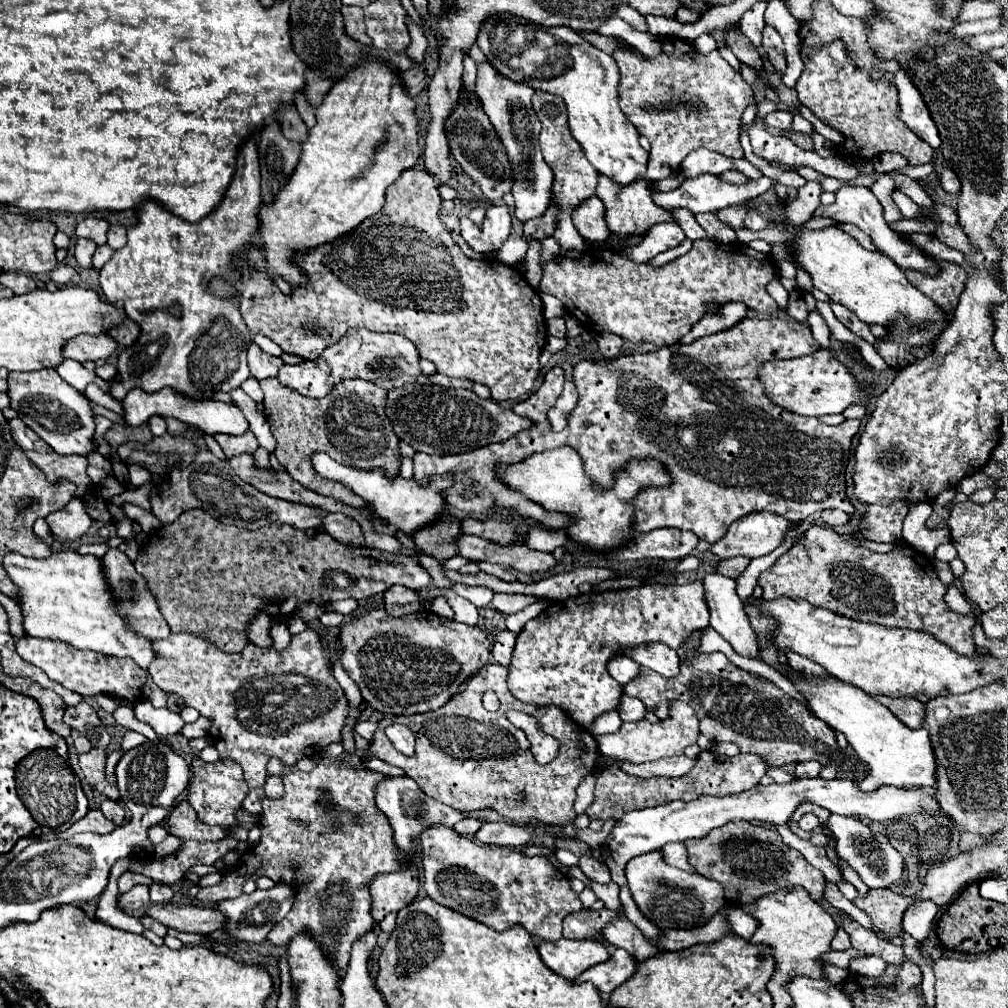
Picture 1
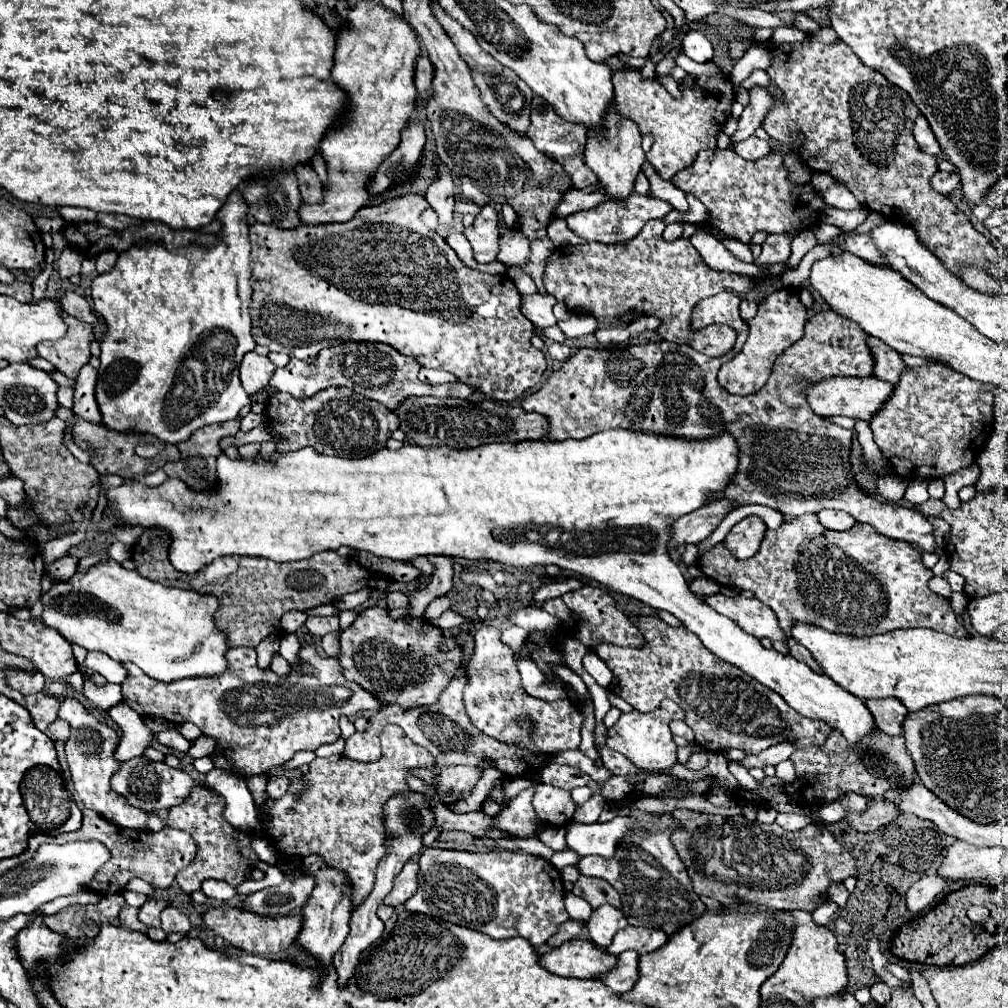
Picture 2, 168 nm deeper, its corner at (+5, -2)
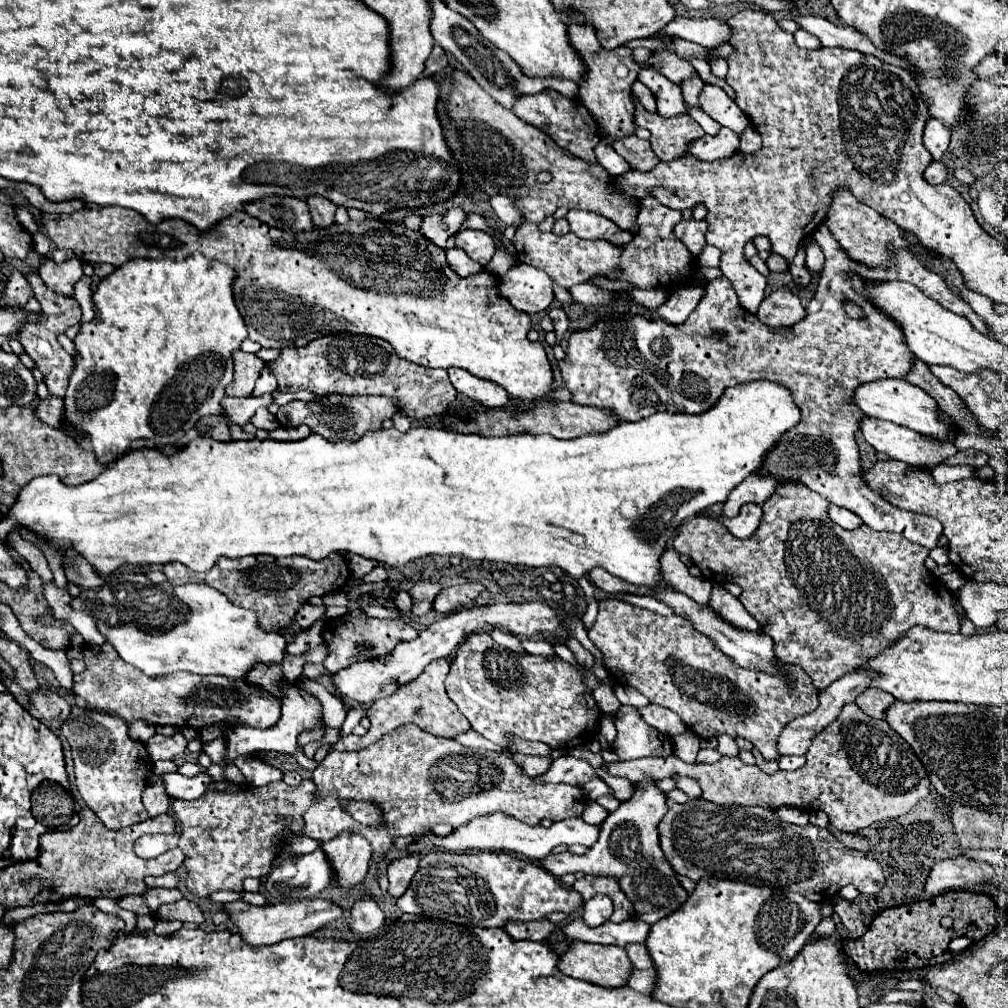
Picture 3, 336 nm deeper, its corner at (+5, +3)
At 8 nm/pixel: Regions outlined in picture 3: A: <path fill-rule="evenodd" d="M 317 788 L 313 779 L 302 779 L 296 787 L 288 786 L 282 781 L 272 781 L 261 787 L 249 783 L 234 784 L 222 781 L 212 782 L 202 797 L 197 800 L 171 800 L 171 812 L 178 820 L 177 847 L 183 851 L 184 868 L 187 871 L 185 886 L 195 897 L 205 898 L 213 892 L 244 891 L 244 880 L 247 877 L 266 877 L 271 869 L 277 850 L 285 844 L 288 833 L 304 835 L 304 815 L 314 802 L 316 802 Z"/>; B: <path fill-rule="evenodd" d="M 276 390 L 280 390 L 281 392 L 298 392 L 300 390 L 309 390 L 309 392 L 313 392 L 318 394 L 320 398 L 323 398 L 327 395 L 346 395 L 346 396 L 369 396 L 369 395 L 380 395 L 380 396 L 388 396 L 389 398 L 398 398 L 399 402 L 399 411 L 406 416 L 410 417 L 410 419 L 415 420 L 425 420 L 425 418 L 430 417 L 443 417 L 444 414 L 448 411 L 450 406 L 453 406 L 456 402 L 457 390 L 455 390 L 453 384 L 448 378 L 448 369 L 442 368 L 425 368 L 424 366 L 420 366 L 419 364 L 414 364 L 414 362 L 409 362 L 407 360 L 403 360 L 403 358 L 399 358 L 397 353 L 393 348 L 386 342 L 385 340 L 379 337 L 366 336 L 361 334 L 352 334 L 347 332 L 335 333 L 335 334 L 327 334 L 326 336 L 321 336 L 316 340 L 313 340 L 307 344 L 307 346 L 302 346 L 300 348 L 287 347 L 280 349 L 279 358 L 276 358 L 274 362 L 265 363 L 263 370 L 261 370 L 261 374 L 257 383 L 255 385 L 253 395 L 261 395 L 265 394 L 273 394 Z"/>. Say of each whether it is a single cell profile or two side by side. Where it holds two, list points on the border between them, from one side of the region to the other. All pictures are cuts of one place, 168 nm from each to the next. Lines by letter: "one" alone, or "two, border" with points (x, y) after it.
A: one
B: two, border (273, 362), (271, 364), (271, 374), (277, 383), (278, 389)

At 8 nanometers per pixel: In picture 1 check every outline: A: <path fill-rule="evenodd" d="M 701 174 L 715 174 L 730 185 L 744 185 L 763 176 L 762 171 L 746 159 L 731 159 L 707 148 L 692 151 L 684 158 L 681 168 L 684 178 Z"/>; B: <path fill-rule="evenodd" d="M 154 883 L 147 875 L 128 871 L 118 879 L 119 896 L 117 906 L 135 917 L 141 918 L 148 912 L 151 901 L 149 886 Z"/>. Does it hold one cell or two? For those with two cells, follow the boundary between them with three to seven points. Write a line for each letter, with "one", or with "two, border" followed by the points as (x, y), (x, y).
A: two, border (717, 175), (724, 170), (736, 168), (749, 179)
B: two, border (148, 886), (136, 884), (126, 892), (119, 894)

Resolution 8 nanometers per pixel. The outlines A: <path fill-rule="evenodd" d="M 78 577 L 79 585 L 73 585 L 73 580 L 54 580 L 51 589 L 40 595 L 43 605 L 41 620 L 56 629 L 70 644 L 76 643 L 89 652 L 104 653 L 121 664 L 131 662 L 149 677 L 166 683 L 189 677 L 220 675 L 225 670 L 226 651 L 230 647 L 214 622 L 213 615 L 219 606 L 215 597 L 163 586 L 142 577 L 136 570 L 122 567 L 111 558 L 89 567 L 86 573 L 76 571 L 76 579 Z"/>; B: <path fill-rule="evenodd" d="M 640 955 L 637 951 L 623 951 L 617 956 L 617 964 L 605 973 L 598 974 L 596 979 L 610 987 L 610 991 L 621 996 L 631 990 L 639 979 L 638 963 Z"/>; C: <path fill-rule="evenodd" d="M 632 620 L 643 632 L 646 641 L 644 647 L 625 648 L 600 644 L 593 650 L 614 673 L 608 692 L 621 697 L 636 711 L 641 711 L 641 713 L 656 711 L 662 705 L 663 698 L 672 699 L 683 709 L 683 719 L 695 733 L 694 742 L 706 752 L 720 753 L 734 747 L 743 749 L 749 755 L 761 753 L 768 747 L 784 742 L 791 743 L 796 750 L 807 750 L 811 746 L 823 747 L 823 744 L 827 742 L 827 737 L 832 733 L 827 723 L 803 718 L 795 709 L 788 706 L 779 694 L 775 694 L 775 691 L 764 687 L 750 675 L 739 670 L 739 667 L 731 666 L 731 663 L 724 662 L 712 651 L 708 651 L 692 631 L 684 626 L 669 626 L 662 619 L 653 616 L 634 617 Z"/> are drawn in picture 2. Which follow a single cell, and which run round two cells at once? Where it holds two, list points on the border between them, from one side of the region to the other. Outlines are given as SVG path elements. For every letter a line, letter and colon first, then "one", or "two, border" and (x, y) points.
A: one
B: one
C: one

